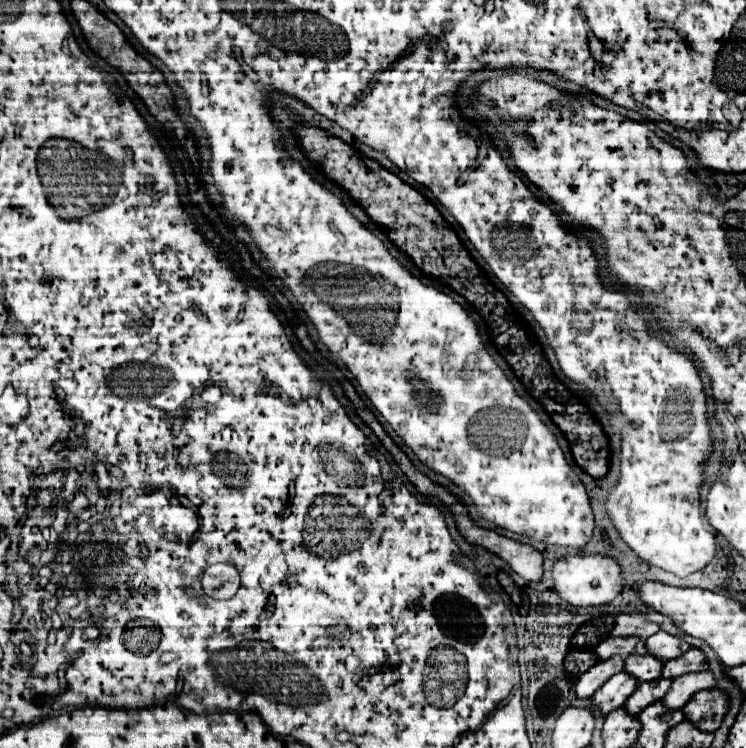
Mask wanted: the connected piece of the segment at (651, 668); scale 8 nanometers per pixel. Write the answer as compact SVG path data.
M628 656L624 662L624 672L634 676L638 682L650 682L656 680L660 676L662 670L662 660L654 658L654 656Z

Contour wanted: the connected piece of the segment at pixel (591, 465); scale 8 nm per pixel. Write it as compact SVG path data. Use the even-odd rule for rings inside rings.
M596 454L596 456L590 458L588 462L580 462L580 464L582 464L582 468L584 468L590 476L602 478L602 476L608 472L608 458L606 458L606 462L604 462L602 456L604 456L604 454ZM592 460L594 460L594 462L592 462Z

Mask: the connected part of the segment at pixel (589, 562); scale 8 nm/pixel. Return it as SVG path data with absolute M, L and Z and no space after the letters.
M564 556L554 562L552 566L552 578L554 578L554 592L570 602L572 606L602 606L612 602L618 592L622 590L622 578L620 578L620 566L616 560L606 558L606 556Z

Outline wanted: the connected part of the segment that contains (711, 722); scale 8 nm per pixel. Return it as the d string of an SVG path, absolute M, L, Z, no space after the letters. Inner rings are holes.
M716 688L700 690L688 700L682 712L686 720L696 724L702 732L714 732L716 728L720 728L720 722L728 712L728 700Z

